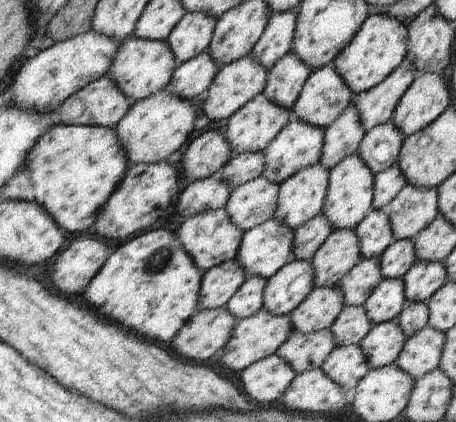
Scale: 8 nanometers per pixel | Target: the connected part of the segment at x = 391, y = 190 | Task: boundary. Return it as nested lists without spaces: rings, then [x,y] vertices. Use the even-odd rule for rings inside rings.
[[[398,163],[374,175],[372,208],[384,210],[407,183]]]

